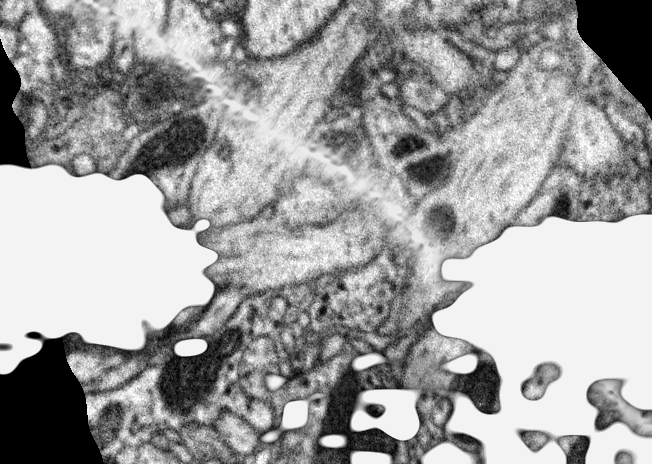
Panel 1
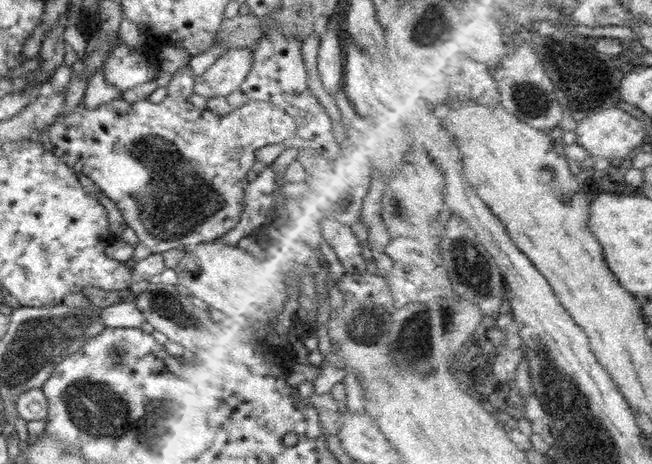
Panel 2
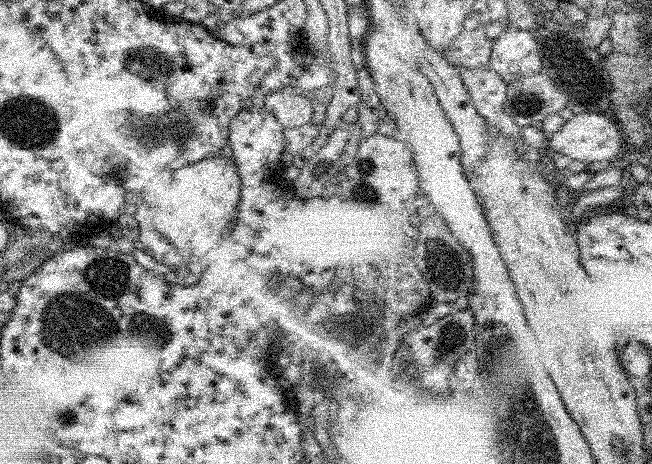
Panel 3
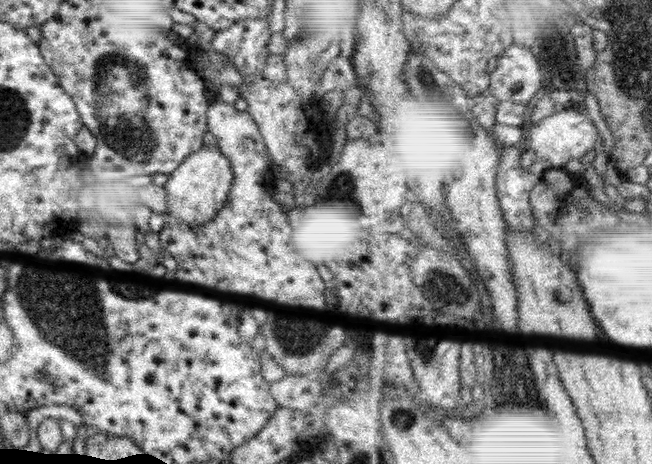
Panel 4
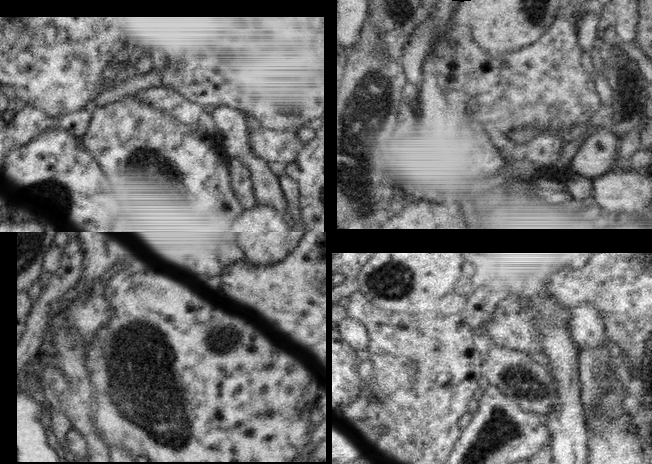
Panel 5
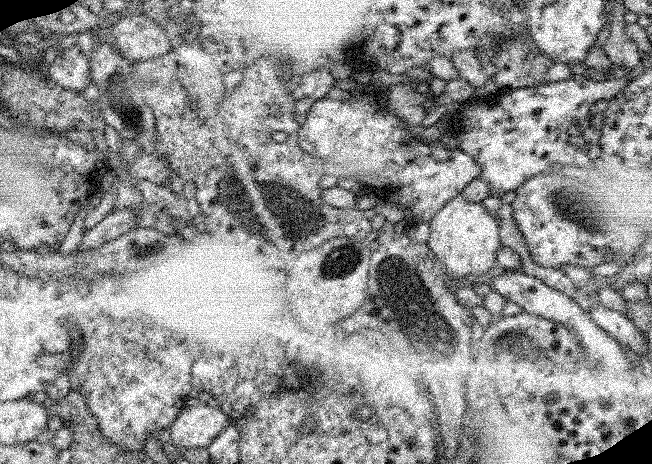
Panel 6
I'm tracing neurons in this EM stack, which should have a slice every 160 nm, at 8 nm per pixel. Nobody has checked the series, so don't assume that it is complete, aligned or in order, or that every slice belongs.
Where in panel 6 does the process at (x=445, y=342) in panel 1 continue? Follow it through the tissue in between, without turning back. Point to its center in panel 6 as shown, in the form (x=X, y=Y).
(x=464, y=237)

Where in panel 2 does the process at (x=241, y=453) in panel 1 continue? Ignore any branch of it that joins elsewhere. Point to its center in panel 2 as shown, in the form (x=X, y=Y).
(x=225, y=77)

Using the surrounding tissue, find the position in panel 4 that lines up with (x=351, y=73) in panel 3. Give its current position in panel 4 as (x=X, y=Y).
(x=335, y=77)

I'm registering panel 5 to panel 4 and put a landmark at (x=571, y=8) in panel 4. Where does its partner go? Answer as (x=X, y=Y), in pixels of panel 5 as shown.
(x=639, y=73)

